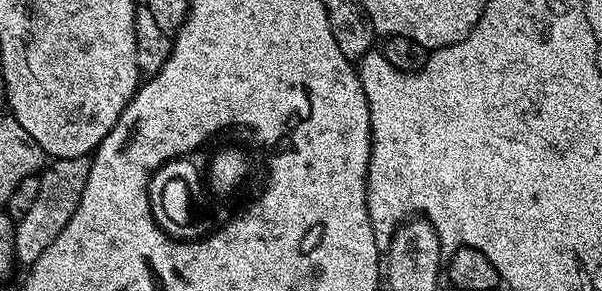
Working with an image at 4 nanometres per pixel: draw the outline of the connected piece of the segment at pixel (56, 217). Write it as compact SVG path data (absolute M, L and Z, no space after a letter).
M79 156L78 158L66 158L65 160L53 159L39 173L40 187L38 189L38 198L34 201L34 206L26 211L24 217L18 220L16 224L16 251L19 257L35 258L62 234L66 222L74 214L78 202L82 198L82 192L86 190L86 180L90 174L91 159L88 156Z

